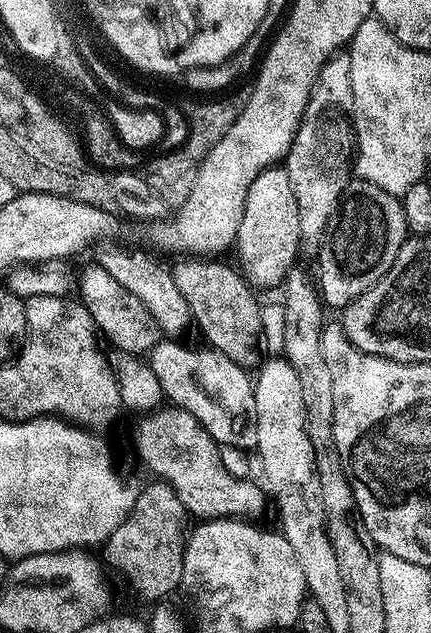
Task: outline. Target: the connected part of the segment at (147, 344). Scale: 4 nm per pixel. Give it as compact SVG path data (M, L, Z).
M92 262L89 268L82 269L80 274L78 272L78 292L79 288L78 299L87 310L88 317L96 325L97 333L103 339L105 336L116 350L146 354L151 351L156 341L161 339L160 327L156 325L150 310L146 310L146 306L142 306L142 302L134 298L134 294L130 294L126 286L121 286L112 275L106 274L106 270L100 263Z

